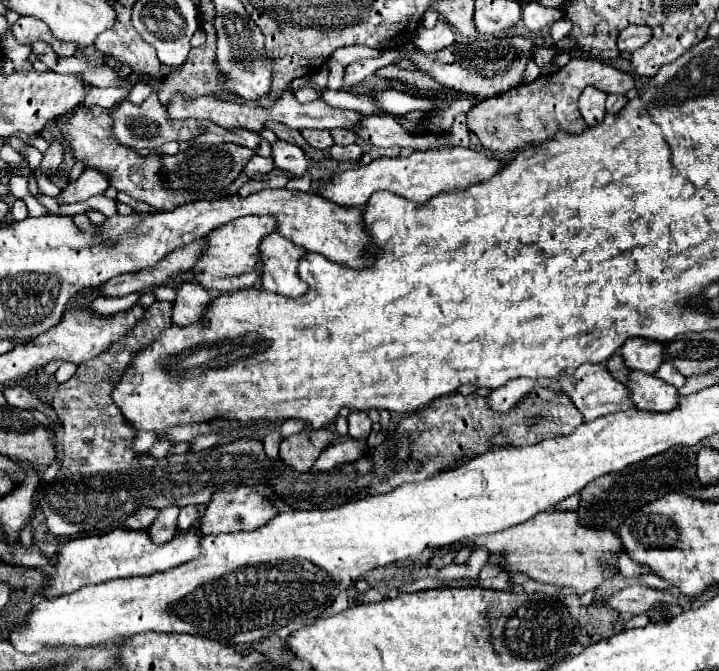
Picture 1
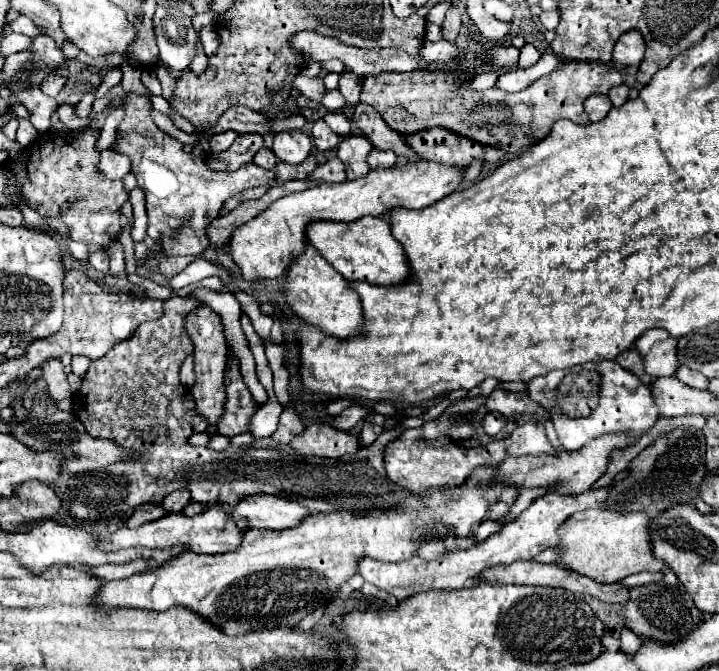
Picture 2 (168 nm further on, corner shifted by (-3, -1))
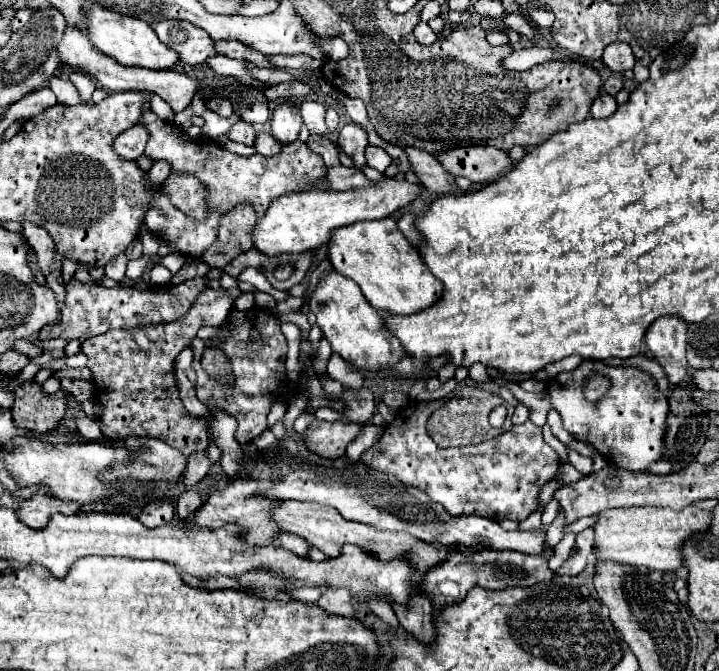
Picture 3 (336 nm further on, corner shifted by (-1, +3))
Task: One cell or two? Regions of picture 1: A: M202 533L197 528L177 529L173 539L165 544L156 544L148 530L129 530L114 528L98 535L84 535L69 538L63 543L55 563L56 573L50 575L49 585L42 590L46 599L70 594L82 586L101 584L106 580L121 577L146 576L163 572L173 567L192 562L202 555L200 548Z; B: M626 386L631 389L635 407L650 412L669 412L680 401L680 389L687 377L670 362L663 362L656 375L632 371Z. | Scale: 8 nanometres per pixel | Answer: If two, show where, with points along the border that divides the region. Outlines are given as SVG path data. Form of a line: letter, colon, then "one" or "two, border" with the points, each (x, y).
A: one
B: two, border (656, 374), (667, 381), (679, 389)

